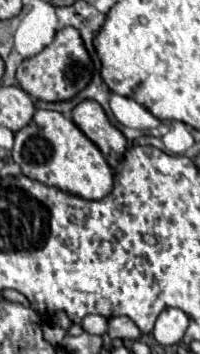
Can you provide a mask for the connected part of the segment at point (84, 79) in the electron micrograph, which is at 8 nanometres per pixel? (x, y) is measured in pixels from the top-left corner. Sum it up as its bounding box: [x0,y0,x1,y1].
[17,28,93,102]

